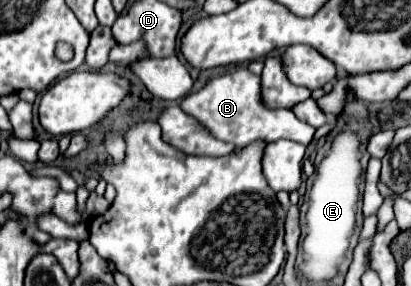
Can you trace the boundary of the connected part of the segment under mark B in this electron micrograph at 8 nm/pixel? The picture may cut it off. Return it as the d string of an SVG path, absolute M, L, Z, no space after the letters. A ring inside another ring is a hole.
M235 69L221 77L215 77L209 81L203 89L197 93L187 95L181 101L181 109L185 113L191 113L203 127L211 131L213 137L233 143L235 147L245 147L257 139L263 139L267 143L277 139L291 139L303 145L309 145L315 135L315 127L299 121L293 111L287 109L267 109L261 103L261 79L259 75L249 73L247 69Z

